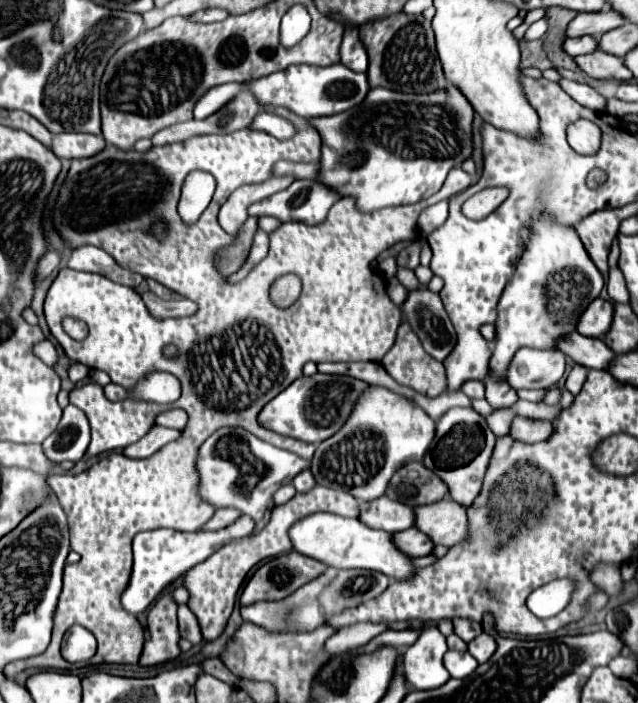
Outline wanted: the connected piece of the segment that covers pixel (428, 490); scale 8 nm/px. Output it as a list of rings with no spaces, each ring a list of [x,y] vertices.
[[[411,461],[397,469],[385,491],[389,499],[395,499],[409,507],[441,501],[443,497],[447,497],[447,493],[449,491],[445,489],[445,483],[441,483],[441,479],[433,471],[417,461]]]

